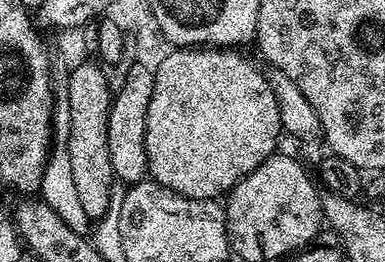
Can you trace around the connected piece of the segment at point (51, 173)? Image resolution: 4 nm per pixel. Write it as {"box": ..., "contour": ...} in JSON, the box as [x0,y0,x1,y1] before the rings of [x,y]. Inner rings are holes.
{"box":[39,27,91,235],"contour":[[[71,27],[56,31],[55,38],[46,47],[47,59],[51,70],[51,92],[52,92],[52,146],[51,154],[47,158],[45,172],[42,176],[42,184],[39,189],[43,202],[53,208],[57,216],[68,224],[73,232],[78,235],[88,235],[91,230],[91,221],[85,214],[84,207],[78,198],[78,191],[74,185],[71,157],[69,155],[69,135],[71,127],[70,109],[70,81],[71,74],[83,61],[86,61],[89,51],[85,48],[85,34],[83,27]]]}

